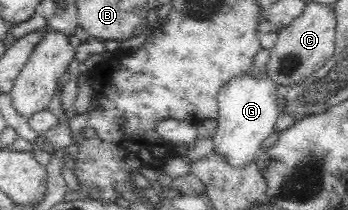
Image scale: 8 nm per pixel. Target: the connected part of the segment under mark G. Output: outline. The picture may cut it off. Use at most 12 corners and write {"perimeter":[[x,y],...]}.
{"perimeter":[[246,72],[217,95],[213,152],[252,165],[280,112],[270,77]]}

